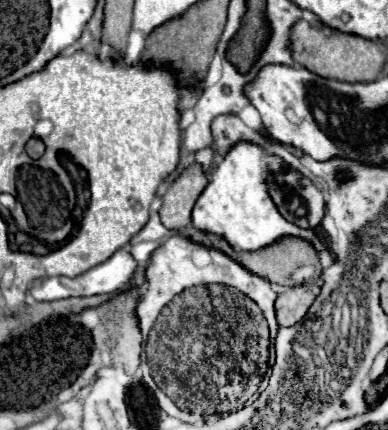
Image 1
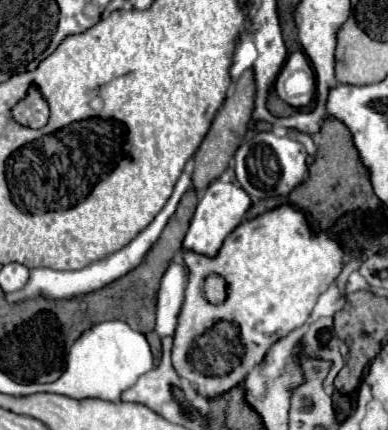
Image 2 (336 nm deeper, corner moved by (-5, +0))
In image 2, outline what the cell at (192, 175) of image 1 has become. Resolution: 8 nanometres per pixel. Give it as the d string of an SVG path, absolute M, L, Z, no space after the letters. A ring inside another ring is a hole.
M247 70L241 74L239 80L235 80L229 90L227 90L227 98L223 102L223 106L217 110L213 124L207 132L207 136L203 138L197 154L195 154L195 168L193 168L193 190L195 192L203 192L213 180L217 180L221 176L221 172L227 168L231 156L235 154L235 150L239 148L241 138L247 132L247 122L251 118L251 108L253 108L253 96L255 96L255 88L253 88L253 72Z

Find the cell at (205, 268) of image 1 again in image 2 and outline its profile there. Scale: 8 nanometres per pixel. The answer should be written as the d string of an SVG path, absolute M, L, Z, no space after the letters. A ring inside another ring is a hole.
M279 206L271 212L257 216L255 220L241 222L223 242L217 256L203 256L187 250L183 260L189 268L189 282L185 288L185 300L181 306L181 316L177 318L177 332L173 336L173 368L179 378L189 378L191 386L199 396L213 400L235 386L243 384L251 374L253 366L259 364L265 352L283 336L291 334L303 326L319 298L321 292L339 276L343 268L343 250L335 240L335 234L349 224L349 216L341 218L333 230L313 234L309 230L307 218L293 206ZM219 274L225 278L227 298L213 304L205 298L203 282L207 276ZM217 320L235 320L241 326L241 342L245 346L243 362L227 376L203 376L191 370L185 358L193 340L211 328Z

